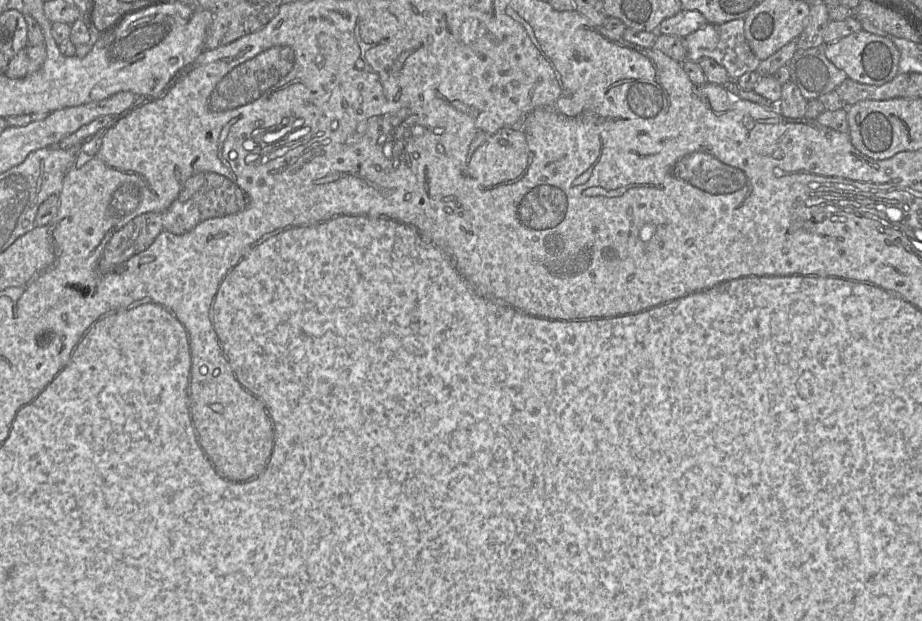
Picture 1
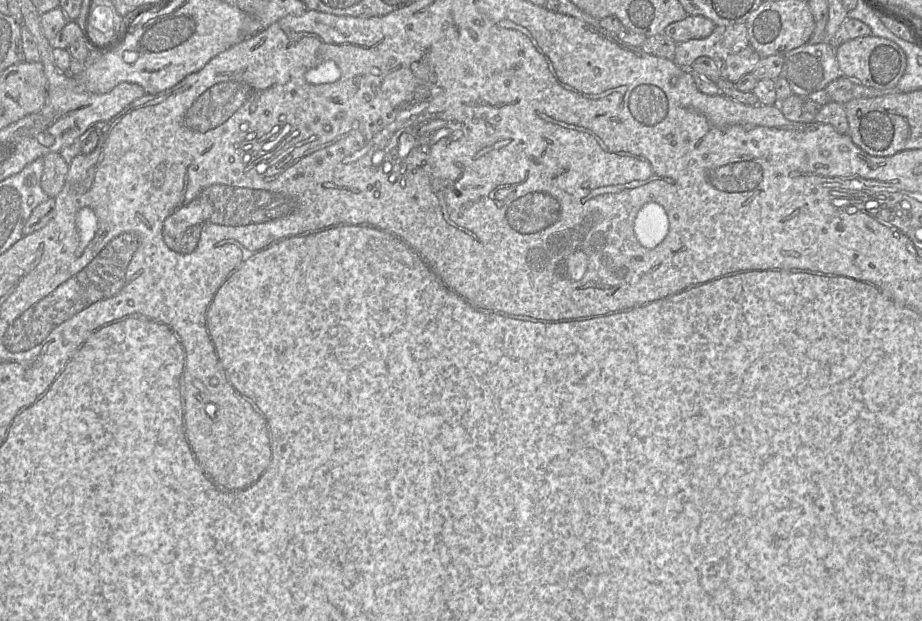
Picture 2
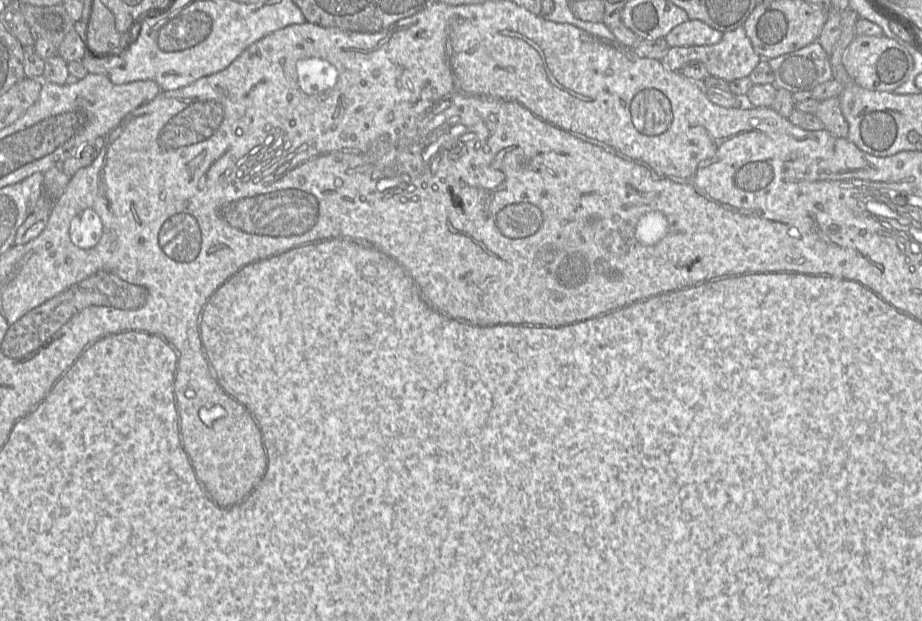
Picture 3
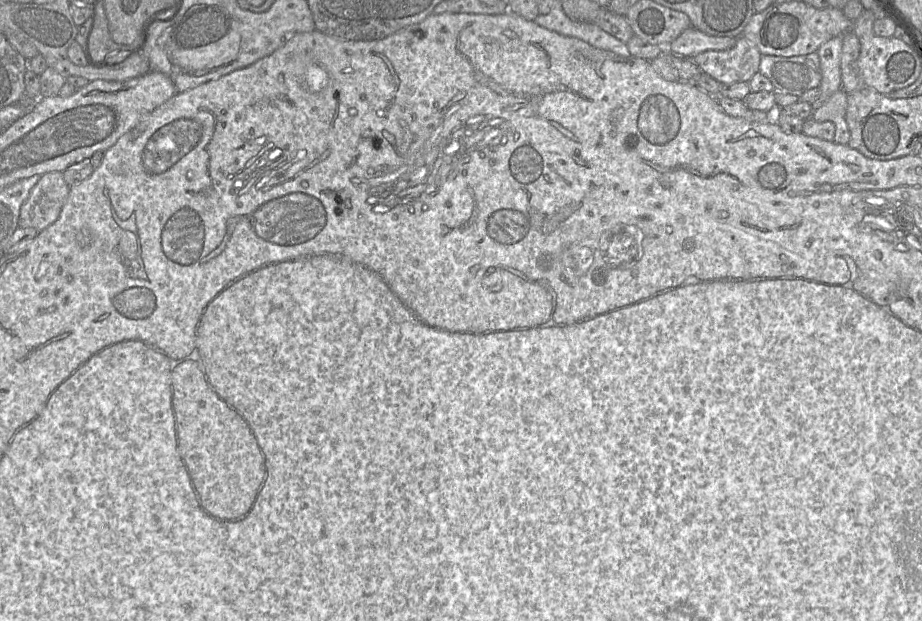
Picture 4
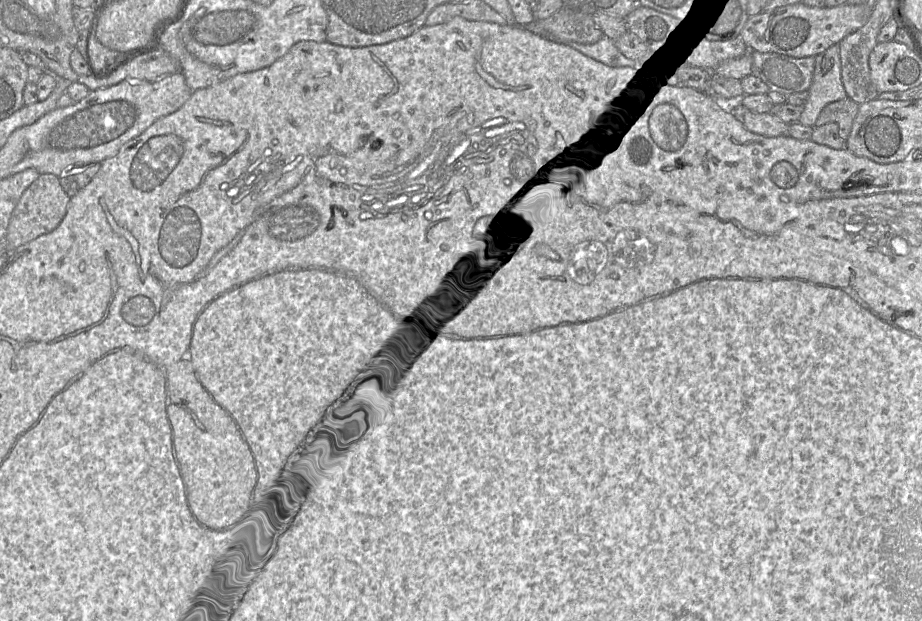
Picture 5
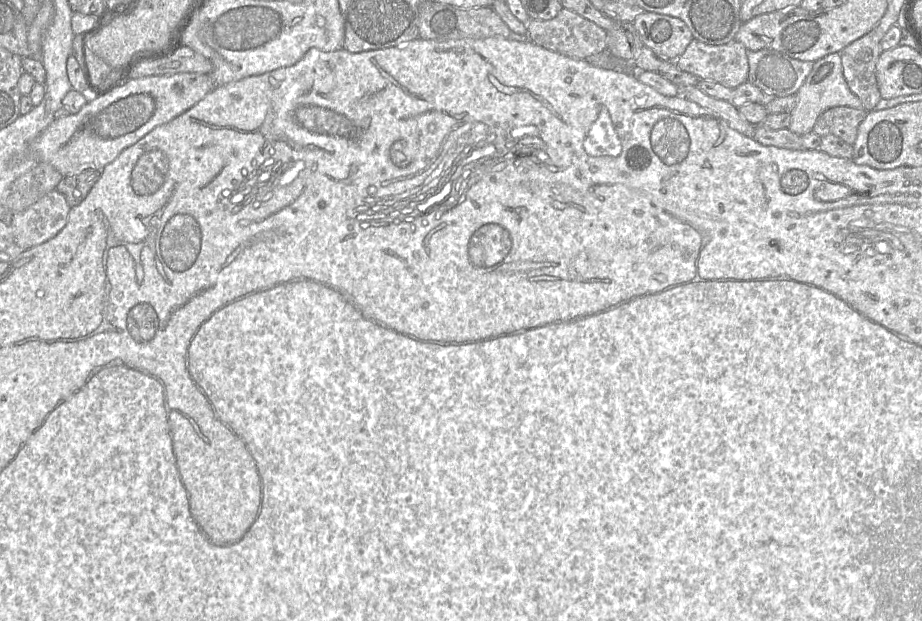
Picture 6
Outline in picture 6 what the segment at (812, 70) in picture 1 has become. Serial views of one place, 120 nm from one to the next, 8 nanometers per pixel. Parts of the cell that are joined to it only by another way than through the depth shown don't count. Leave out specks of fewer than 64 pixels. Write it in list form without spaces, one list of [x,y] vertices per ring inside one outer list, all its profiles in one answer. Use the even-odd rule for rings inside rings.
[[[773,49],[747,50],[748,82],[776,97],[795,95],[813,69],[814,62],[793,59]]]

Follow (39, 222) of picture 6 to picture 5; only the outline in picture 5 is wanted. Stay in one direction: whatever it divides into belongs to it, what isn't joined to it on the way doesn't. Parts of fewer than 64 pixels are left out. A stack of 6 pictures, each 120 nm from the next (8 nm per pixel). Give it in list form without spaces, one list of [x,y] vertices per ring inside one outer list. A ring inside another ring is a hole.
[[[40,174],[24,191],[16,204],[8,225],[5,240],[9,252],[37,237],[53,231],[64,218],[70,197],[63,190],[59,177],[54,174]]]

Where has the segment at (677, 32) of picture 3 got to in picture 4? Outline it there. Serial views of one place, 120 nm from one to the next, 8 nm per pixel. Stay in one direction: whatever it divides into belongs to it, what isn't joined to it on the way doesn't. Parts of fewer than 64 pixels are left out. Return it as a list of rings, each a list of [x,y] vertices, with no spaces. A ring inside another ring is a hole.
[[[691,26],[671,42],[667,49],[672,54],[693,58],[705,51],[729,50],[735,46],[736,39],[711,36]]]

